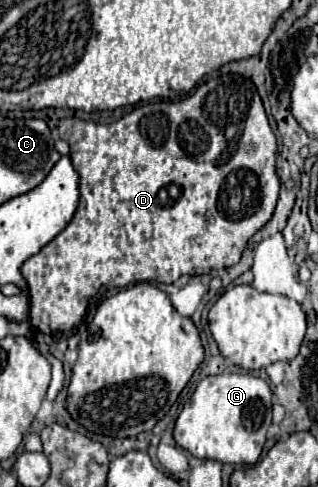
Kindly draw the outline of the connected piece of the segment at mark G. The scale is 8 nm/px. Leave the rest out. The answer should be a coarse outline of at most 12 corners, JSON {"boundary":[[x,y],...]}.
{"boundary":[[207,376],[175,422],[195,458],[255,464],[269,384]]}

